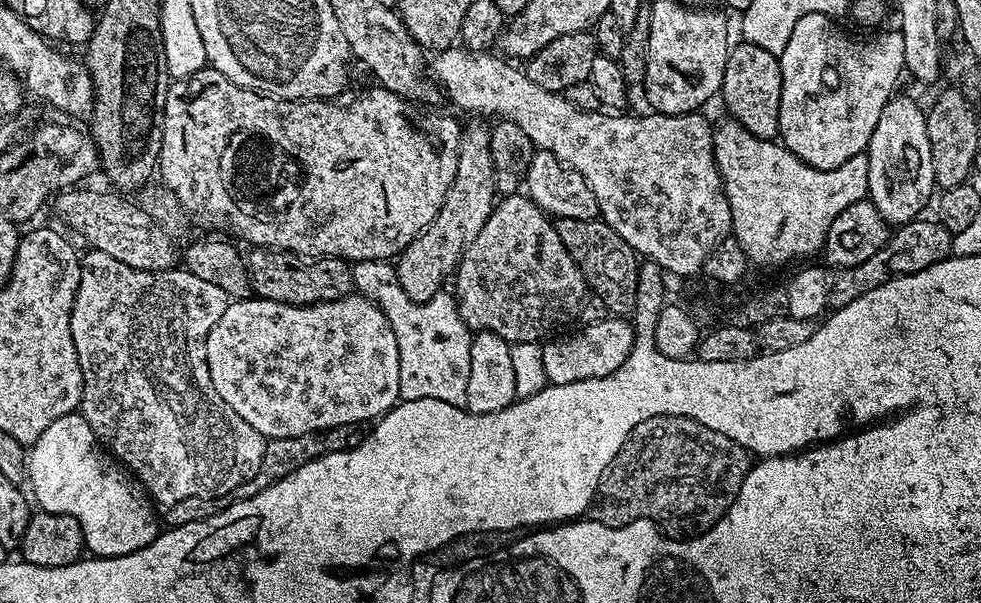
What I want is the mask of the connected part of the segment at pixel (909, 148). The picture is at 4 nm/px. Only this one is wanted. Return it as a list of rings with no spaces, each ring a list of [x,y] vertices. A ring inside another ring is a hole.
[[[893,95],[874,126],[866,155],[870,162],[867,199],[875,208],[884,208],[892,219],[889,225],[900,225],[900,200],[916,200],[916,188],[936,188],[930,138],[926,134],[926,112],[908,96]]]

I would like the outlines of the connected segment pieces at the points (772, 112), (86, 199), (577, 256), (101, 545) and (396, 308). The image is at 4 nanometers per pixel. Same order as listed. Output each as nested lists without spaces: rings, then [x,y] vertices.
[[[743,42],[737,43],[728,53],[726,70],[722,78],[719,95],[724,96],[724,104],[728,107],[727,115],[737,120],[743,128],[750,130],[763,140],[776,140],[780,135],[780,103],[782,102],[782,74],[779,59],[770,54],[770,50],[762,50],[762,46],[754,46]]]
[[[77,186],[63,192],[55,193],[53,202],[56,216],[64,224],[69,224],[82,239],[88,243],[89,249],[110,254],[110,258],[118,258],[118,262],[126,262],[134,270],[146,270],[147,272],[165,272],[168,268],[175,268],[178,264],[178,248],[171,240],[173,238],[161,225],[157,224],[148,212],[138,204],[130,204],[123,195],[115,191],[87,192],[87,187]]]
[[[574,218],[557,219],[555,221],[558,238],[566,246],[570,258],[582,270],[584,283],[589,289],[596,291],[596,296],[609,308],[611,315],[624,318],[633,311],[635,291],[638,290],[641,261],[630,245],[619,236],[603,218],[578,221]]]
[[[79,411],[58,418],[58,422],[46,426],[42,434],[30,446],[27,453],[28,470],[27,483],[32,483],[31,495],[41,509],[54,514],[72,516],[78,526],[82,526],[85,549],[93,557],[107,558],[110,556],[129,556],[134,550],[142,550],[147,544],[156,541],[158,527],[158,512],[139,480],[129,474],[97,440],[90,422]]]
[[[357,260],[351,265],[351,270],[355,291],[376,302],[382,314],[386,314],[394,330],[394,338],[398,338],[400,400],[438,398],[438,402],[465,407],[474,336],[460,316],[455,295],[441,290],[426,302],[414,302],[402,288],[402,282],[398,282],[395,267],[387,260]]]

